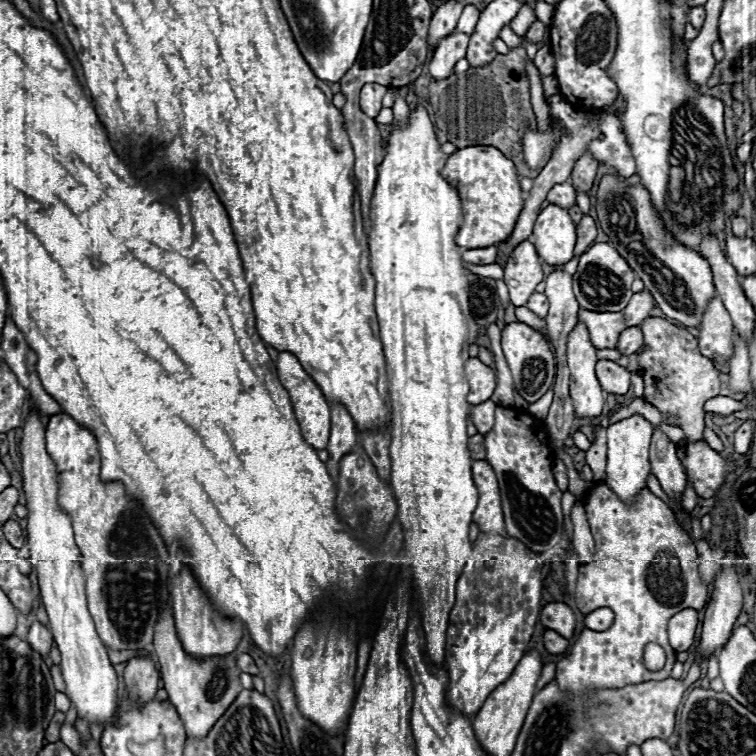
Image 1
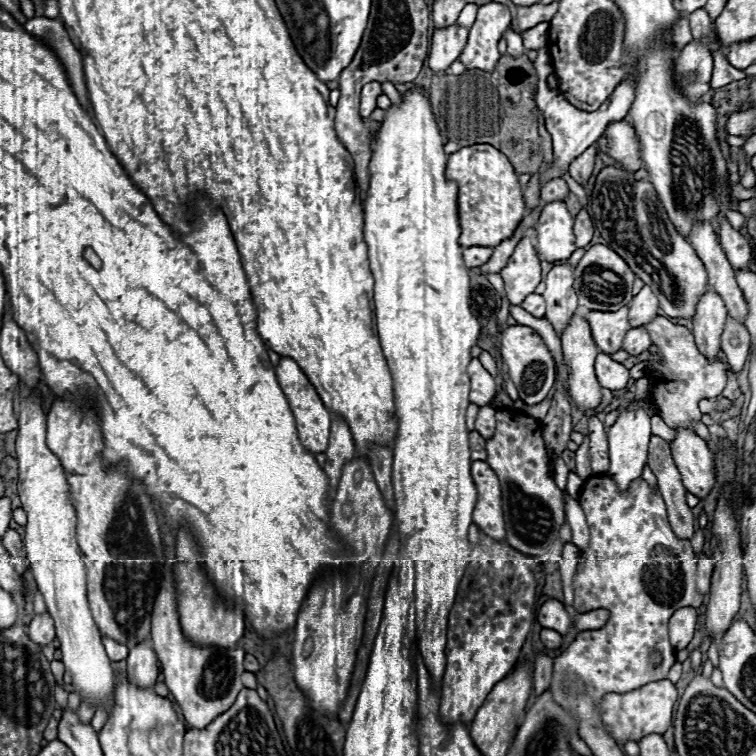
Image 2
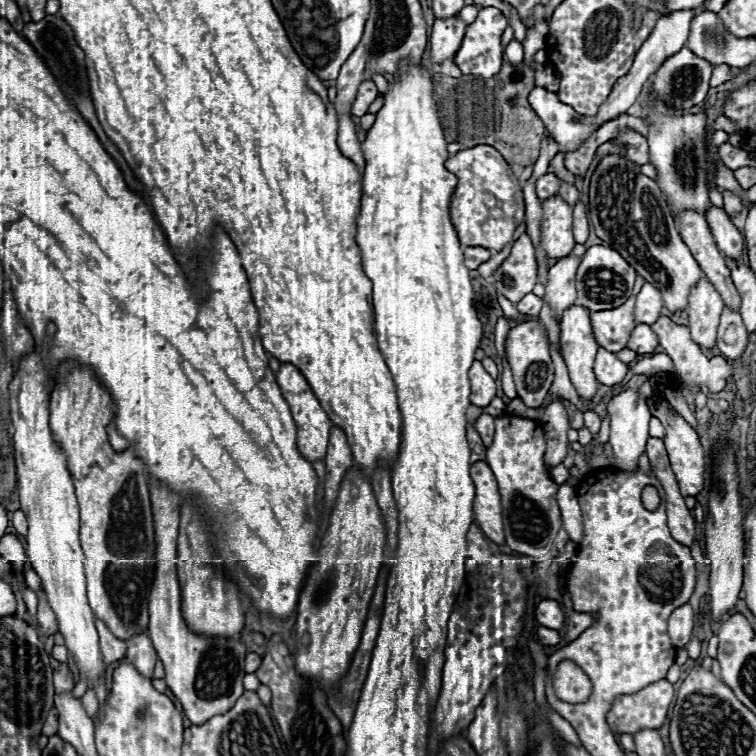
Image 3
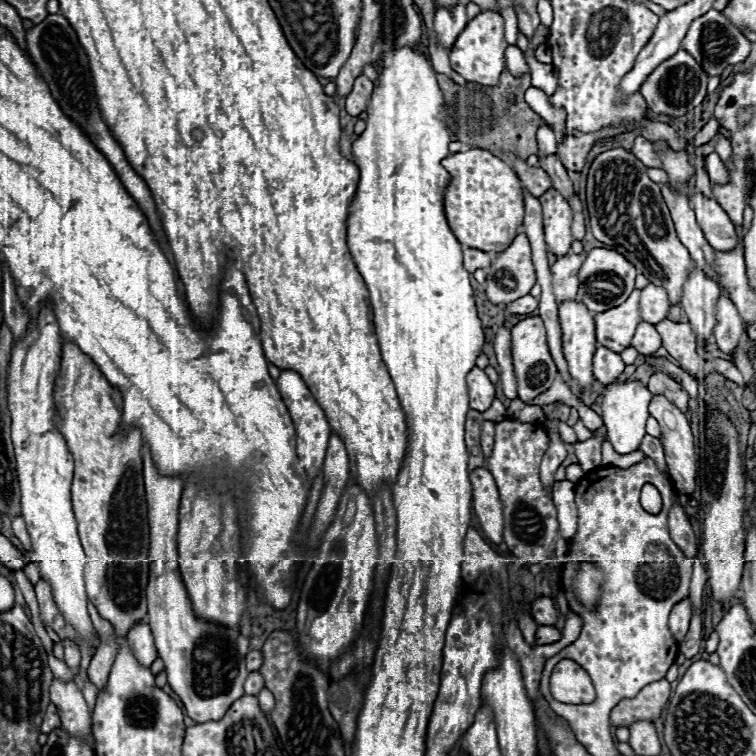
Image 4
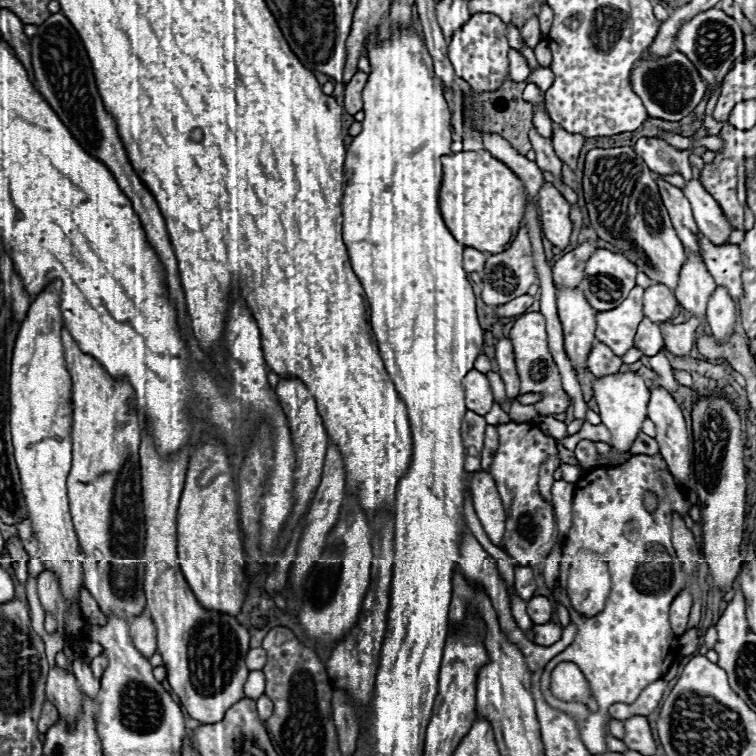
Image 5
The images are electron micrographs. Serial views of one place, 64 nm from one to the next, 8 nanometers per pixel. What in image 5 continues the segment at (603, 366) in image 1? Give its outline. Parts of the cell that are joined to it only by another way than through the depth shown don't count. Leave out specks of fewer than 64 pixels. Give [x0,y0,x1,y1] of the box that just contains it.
[588,342,622,376]

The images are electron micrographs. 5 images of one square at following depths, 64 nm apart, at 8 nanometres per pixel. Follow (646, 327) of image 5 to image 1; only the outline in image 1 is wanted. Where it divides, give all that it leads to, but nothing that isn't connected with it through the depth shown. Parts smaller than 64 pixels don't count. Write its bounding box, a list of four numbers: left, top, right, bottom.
[616,326,644,354]

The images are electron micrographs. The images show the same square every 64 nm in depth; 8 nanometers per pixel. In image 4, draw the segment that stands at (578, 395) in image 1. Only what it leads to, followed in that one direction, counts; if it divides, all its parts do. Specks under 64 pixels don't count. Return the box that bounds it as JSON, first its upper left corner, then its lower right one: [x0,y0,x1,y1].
[560,300,596,388]

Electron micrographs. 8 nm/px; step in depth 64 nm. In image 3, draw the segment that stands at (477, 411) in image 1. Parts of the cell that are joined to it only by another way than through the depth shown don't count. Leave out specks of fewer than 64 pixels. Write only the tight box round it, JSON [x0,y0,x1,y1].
[476,414,494,448]

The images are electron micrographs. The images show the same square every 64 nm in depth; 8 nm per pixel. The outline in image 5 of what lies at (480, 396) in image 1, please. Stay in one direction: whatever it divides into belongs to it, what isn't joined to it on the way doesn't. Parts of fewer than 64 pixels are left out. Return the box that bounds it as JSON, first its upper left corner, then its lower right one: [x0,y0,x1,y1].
[462,370,494,416]

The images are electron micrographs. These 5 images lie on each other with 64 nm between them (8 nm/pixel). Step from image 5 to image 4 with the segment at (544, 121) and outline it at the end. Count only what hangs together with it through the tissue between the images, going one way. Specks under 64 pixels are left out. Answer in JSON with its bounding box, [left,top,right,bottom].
[536,120,558,154]

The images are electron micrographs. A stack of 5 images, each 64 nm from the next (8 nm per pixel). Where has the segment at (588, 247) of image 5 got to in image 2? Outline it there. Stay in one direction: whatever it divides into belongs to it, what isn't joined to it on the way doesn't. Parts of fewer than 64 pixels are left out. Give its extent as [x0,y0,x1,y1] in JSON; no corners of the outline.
[542,262,578,336]

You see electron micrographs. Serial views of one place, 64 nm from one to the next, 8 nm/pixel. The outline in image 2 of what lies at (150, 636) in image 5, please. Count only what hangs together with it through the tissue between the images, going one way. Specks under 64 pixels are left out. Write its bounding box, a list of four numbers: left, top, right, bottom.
[128,640,158,688]

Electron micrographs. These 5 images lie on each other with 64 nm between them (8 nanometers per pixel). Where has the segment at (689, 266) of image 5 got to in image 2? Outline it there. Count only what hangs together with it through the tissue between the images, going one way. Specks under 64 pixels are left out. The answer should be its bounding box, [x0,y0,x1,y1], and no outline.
[692,290,726,358]

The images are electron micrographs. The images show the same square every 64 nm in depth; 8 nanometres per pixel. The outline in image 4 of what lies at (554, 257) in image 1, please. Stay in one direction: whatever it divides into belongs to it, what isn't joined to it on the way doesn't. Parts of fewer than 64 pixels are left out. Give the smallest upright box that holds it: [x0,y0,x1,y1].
[538,188,572,256]

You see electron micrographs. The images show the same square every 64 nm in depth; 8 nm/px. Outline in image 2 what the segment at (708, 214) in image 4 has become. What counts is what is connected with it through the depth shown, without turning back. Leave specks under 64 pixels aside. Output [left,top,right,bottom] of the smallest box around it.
[716,216,752,270]

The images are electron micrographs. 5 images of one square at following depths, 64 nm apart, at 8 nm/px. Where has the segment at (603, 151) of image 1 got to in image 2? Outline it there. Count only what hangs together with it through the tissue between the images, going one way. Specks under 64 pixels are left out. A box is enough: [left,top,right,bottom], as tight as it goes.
[598,120,642,172]

